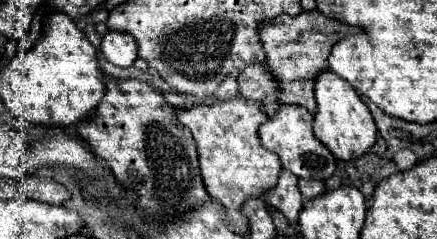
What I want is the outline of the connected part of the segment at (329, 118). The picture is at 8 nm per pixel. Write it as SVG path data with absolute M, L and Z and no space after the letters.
M331 70L319 72L319 76L315 78L315 100L317 100L317 112L313 120L315 138L321 140L335 158L339 160L359 158L375 144L377 126L373 122L373 116L359 98L357 90L347 80L343 80Z

